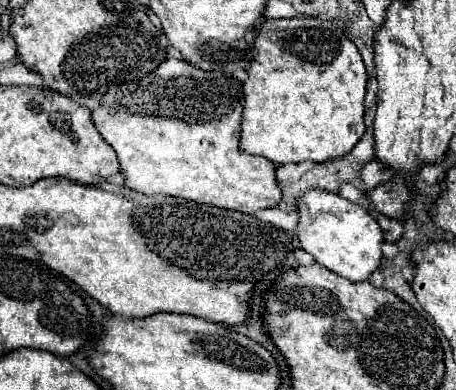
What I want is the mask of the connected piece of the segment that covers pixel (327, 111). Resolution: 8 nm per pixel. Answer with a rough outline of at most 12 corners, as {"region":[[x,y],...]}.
{"region":[[312,16],[264,20],[242,150],[276,164],[346,156],[366,66]]}

